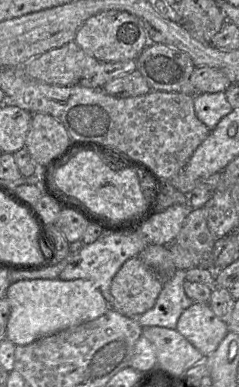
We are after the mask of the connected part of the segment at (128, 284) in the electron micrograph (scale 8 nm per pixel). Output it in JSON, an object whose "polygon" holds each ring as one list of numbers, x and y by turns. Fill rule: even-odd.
{"polygon":[[139,257,128,259,111,283,113,309,132,318,153,308,163,288,158,275]]}

